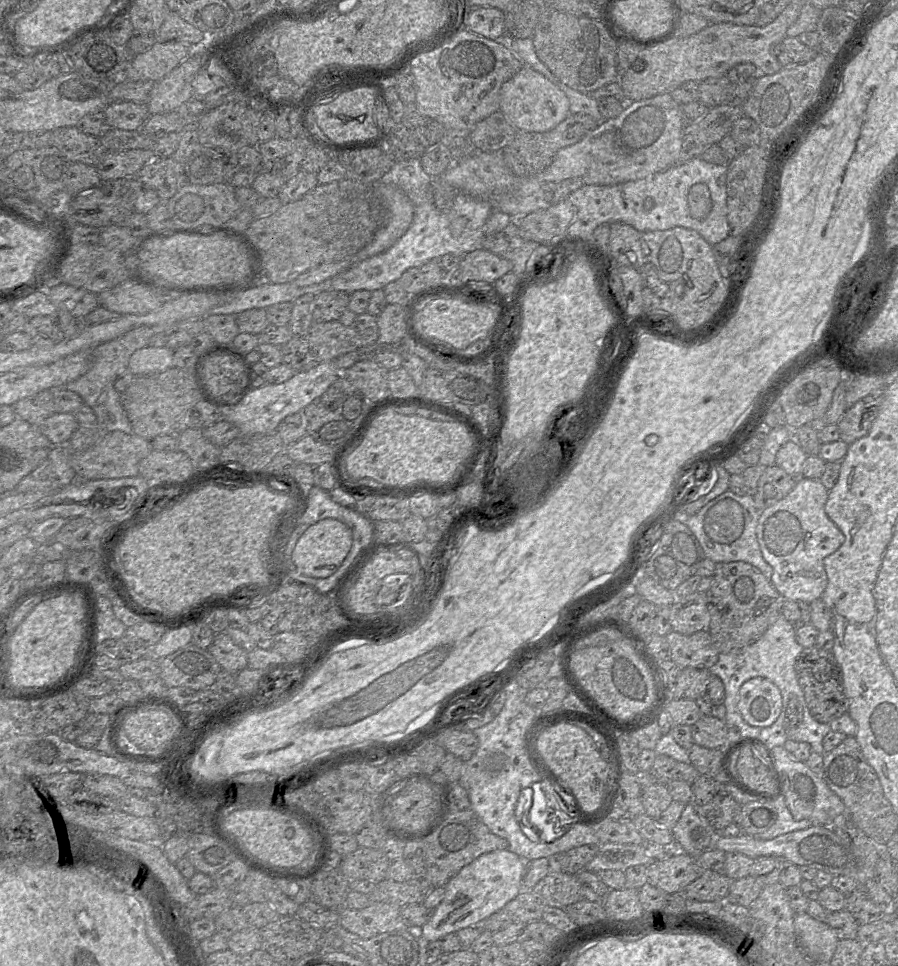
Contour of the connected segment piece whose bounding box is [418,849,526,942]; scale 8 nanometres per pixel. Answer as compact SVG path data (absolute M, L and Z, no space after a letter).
M508 849L481 855L446 883L444 899L433 910L431 919L418 930L419 937L434 942L450 933L481 925L518 896L525 871L526 861Z

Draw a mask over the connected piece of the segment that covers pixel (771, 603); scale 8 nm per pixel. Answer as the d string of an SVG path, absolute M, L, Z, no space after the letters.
M743 561L715 564L712 585L706 591L710 617L707 630L718 651L729 653L759 639L780 614L784 599L757 567Z

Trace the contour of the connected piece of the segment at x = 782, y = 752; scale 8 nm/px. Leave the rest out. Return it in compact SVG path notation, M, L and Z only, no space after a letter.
M775 746L772 751L780 778L780 797L784 797L785 803L795 820L809 820L812 825L832 826L837 816L846 815L846 807L842 800L828 787L821 775L816 775L811 771L805 762L794 759L784 746Z

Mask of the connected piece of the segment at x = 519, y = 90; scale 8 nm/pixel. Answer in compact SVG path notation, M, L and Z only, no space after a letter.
M524 65L501 86L499 111L518 131L546 132L555 128L570 114L570 102L557 85L543 74Z

